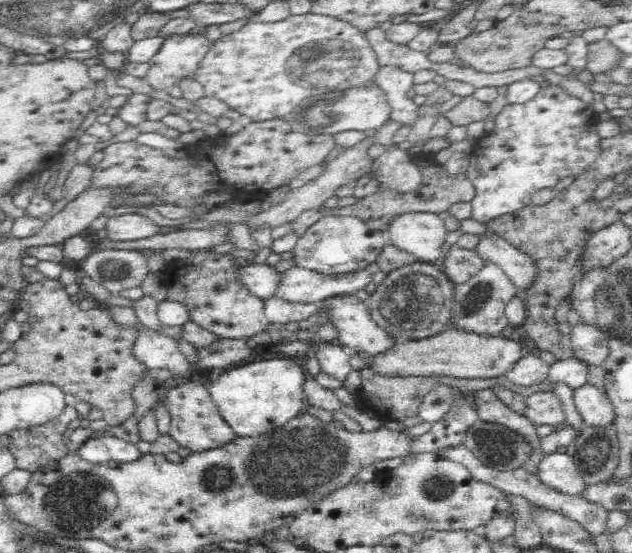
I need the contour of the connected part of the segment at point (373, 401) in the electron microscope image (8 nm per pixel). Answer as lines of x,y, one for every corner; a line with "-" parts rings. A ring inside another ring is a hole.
371,367
360,369
363,389
356,393
356,399
359,405
366,407
377,414
378,420
400,421
403,422
408,417
414,417
419,414
420,405
422,405
424,396
430,392
436,385
434,376
380,376
373,372

